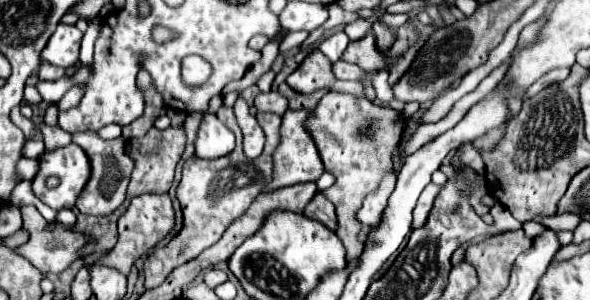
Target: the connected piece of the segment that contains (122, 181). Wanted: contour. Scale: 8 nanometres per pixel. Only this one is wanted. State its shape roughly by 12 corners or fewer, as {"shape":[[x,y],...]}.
{"shape":[[74,133],[92,177],[76,207],[110,215],[126,197],[134,161],[126,139]]}

